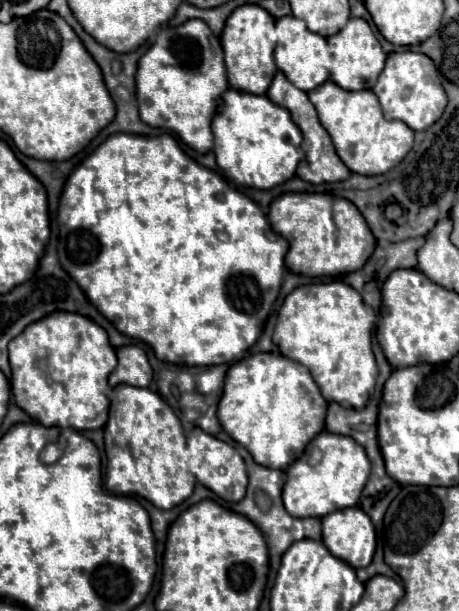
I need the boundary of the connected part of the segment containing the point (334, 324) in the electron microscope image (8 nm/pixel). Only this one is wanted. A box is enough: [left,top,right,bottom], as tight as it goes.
[272,280,378,408]

